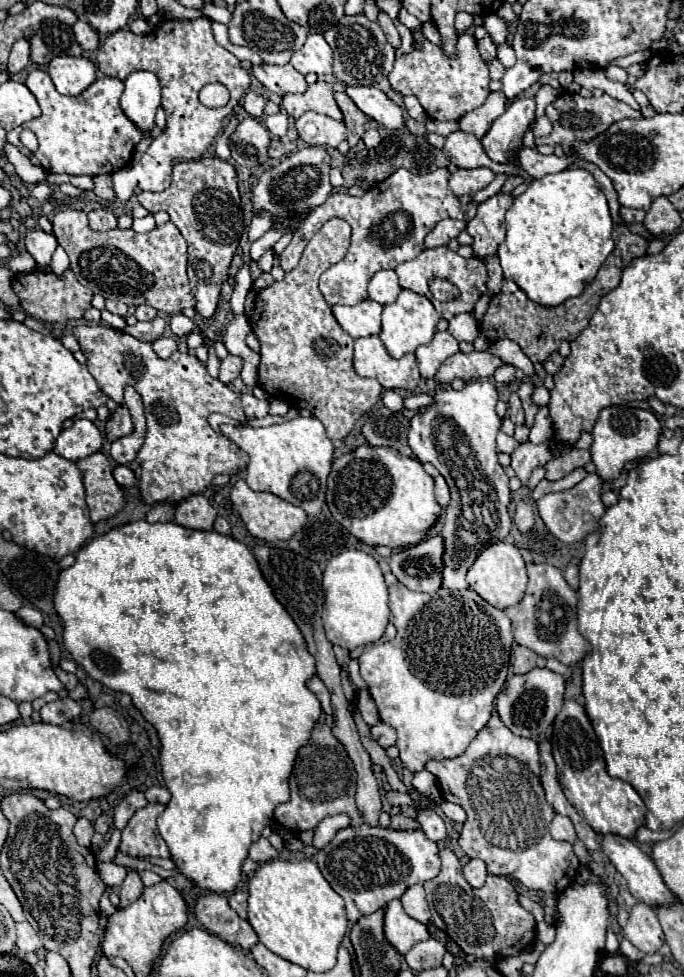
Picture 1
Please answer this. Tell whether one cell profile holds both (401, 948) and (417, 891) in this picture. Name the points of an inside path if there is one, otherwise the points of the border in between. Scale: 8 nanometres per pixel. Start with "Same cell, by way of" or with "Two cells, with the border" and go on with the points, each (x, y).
Two cells, with the border (400, 899), (406, 914), (410, 918), (414, 918), (414, 920), (429, 926)

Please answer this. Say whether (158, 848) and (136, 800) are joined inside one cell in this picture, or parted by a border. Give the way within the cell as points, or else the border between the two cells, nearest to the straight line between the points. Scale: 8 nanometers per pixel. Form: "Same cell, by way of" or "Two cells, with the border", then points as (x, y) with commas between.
Two cells, with the border (121, 831), (126, 827), (130, 818), (140, 808), (144, 808), (149, 803)

